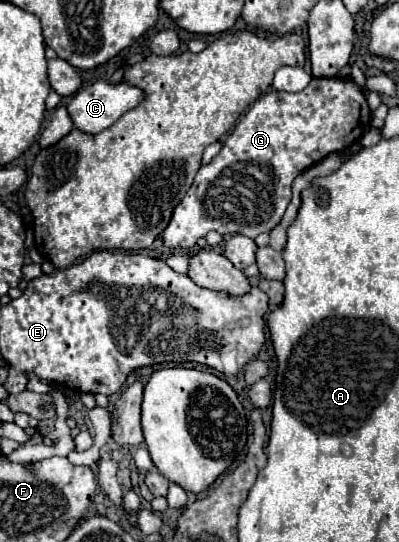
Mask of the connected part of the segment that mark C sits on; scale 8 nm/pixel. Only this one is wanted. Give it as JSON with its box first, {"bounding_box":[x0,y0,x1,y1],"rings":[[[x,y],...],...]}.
{"bounding_box":[66,80,144,134],"rings":[[[98,80],[92,86],[80,90],[78,94],[74,94],[70,98],[70,102],[66,104],[66,108],[68,108],[68,116],[72,118],[72,124],[74,124],[76,130],[82,130],[84,134],[98,134],[98,132],[106,130],[108,126],[112,126],[124,112],[138,106],[138,102],[142,98],[144,98],[144,92],[134,88],[134,86],[108,84],[104,80]]]}

